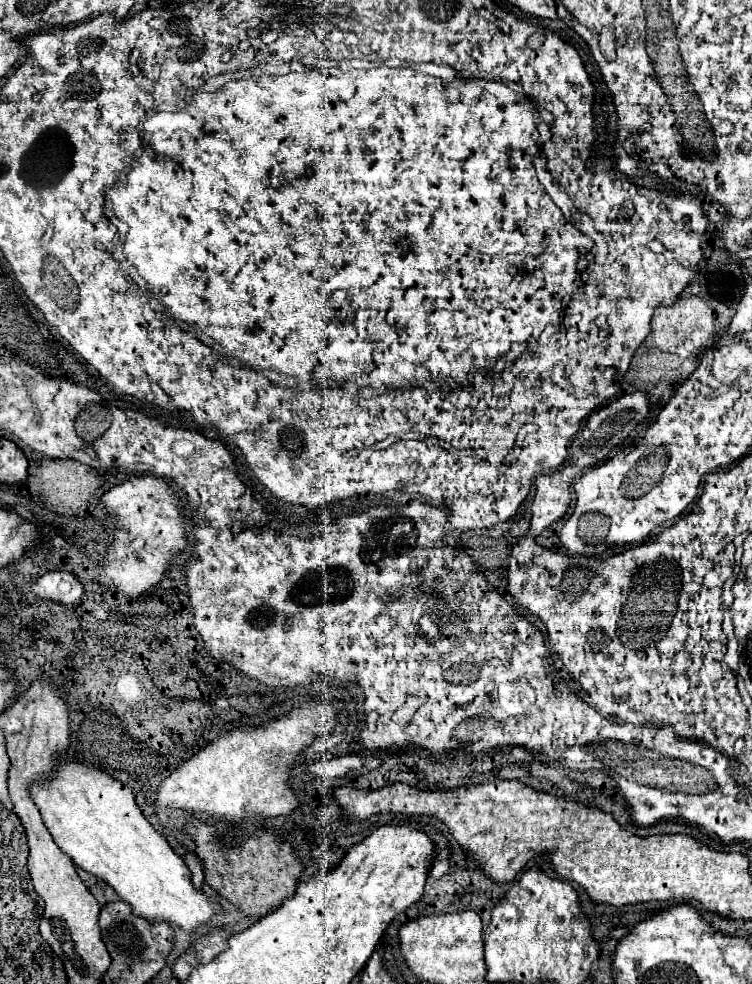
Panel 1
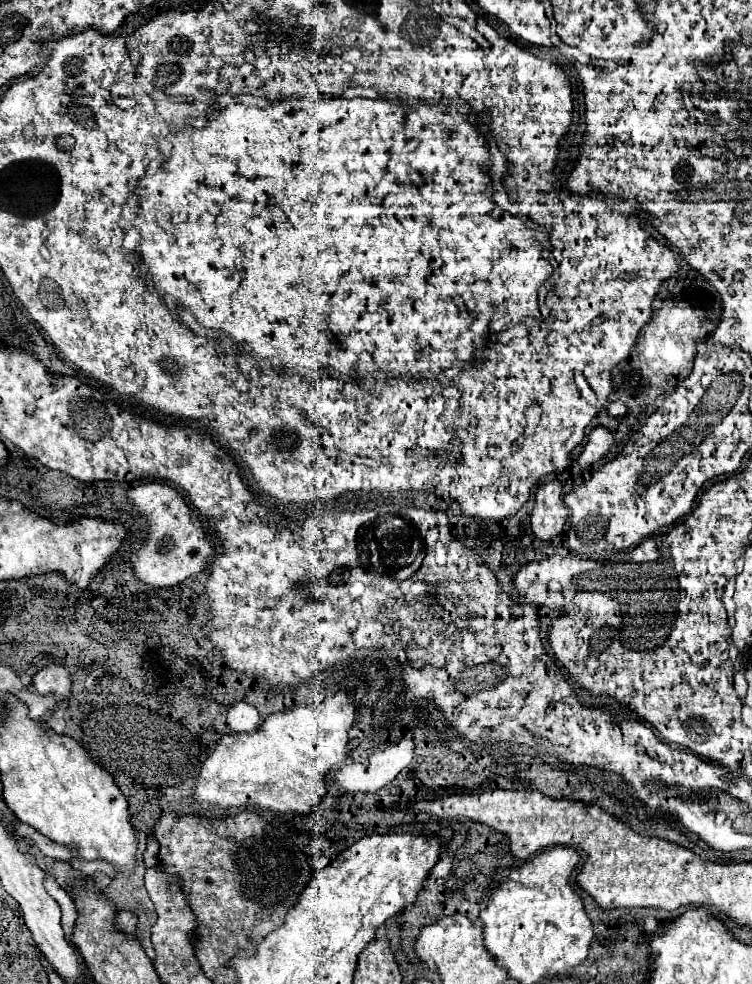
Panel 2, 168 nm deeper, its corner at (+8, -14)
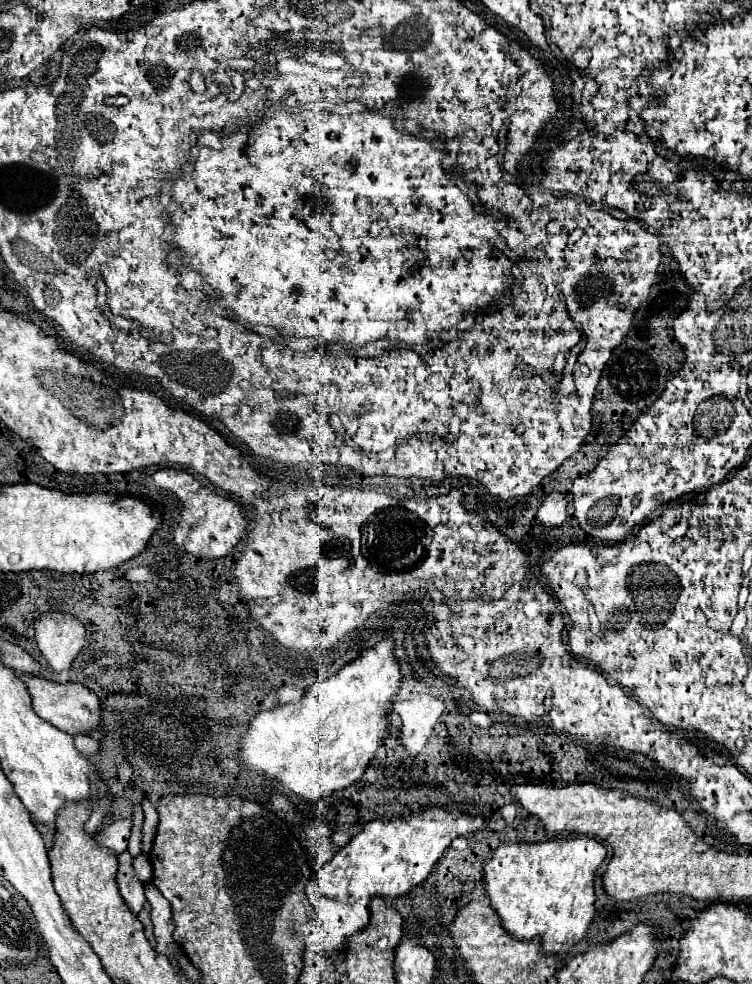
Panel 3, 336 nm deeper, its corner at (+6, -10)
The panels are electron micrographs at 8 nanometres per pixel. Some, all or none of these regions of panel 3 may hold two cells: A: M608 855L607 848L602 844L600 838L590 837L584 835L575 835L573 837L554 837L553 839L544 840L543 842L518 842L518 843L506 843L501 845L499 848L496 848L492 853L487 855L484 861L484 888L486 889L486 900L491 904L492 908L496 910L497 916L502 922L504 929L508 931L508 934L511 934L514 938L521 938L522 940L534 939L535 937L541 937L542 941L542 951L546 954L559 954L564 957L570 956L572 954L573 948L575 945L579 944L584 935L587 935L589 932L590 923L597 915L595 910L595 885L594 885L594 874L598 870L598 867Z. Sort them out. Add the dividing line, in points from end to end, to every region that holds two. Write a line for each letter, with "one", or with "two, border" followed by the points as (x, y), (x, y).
A: one

